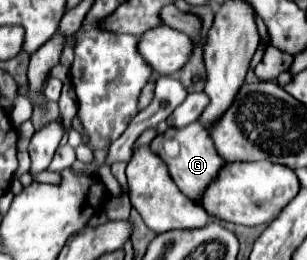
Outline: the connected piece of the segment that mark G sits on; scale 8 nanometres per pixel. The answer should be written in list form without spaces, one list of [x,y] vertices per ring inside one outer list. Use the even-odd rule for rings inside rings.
[[[192,123],[192,125],[184,127],[184,129],[172,129],[170,127],[170,129],[166,129],[166,133],[156,135],[154,141],[150,143],[150,147],[152,147],[152,151],[156,155],[160,155],[166,161],[166,165],[170,169],[170,175],[172,175],[174,183],[178,185],[178,189],[188,199],[192,199],[196,205],[200,205],[202,195],[204,195],[204,189],[208,189],[208,185],[218,177],[220,169],[224,169],[224,165],[226,165],[226,161],[218,155],[212,137],[206,133],[206,129],[202,129],[200,123]],[[168,139],[174,139],[174,141],[180,143],[180,153],[176,157],[172,157],[172,159],[164,151],[164,141],[168,141]]]

